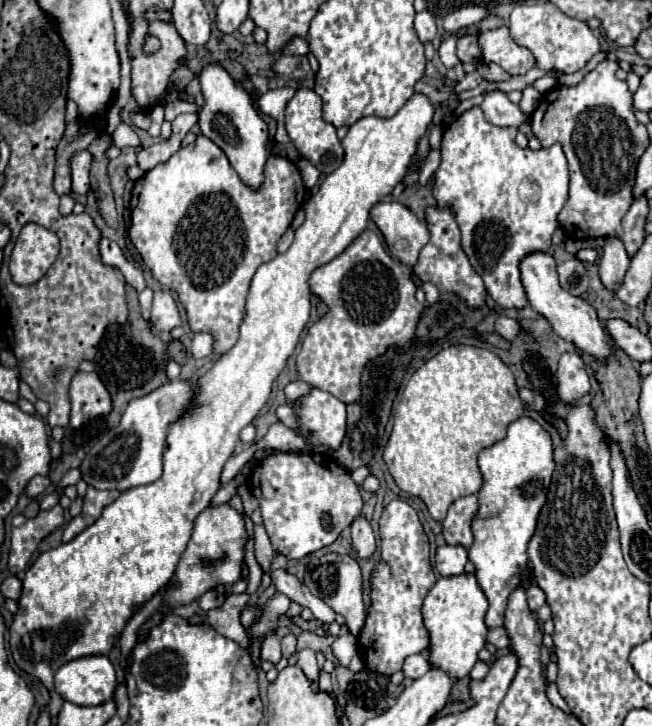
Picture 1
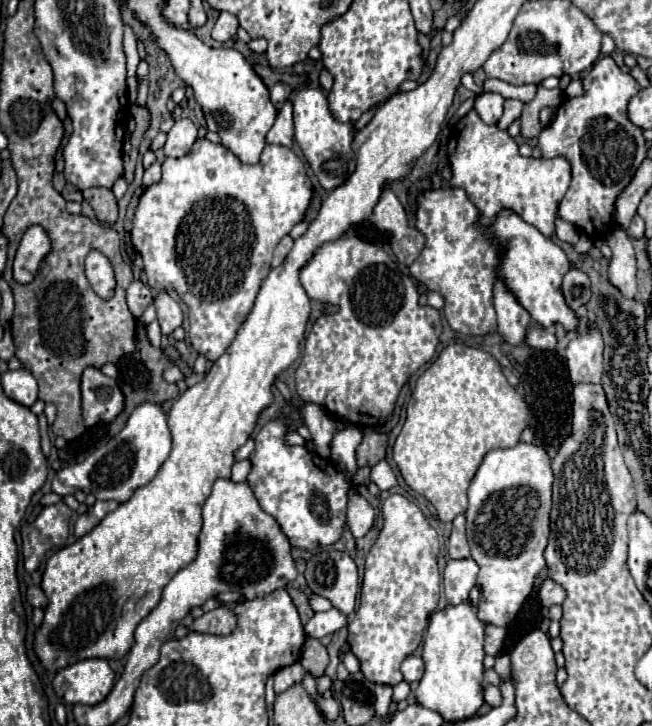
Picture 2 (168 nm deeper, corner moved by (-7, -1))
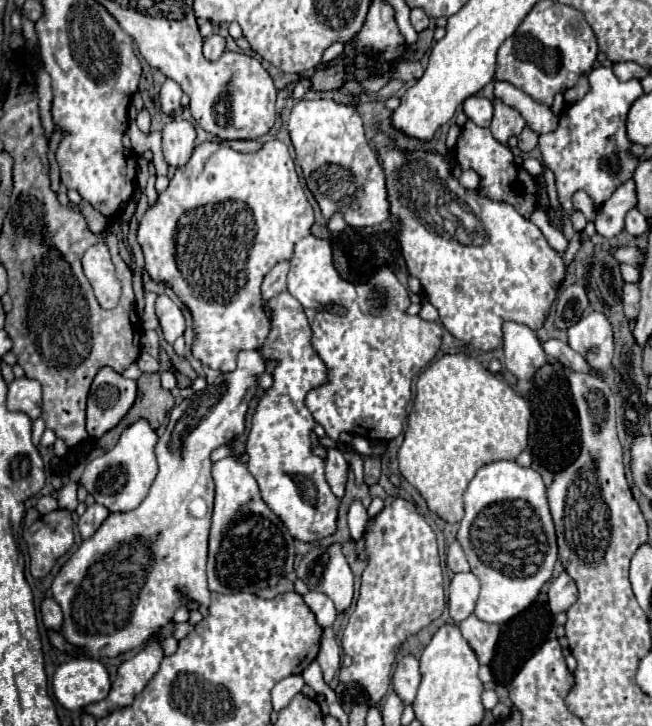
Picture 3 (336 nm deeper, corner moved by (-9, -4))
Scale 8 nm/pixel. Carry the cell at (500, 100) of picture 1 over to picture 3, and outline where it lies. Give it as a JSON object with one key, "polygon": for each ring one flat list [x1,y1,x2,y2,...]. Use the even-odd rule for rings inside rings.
{"polygon":[[468,97,464,101,464,113,470,121,474,121,476,125,480,127,490,127,490,121,492,121,492,103,486,99,486,97]]}

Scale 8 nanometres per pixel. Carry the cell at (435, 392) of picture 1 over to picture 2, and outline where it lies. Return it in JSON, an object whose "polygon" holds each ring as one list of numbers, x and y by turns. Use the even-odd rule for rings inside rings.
{"polygon":[[452,344,440,352,440,356,416,382,407,404,406,422,394,443,394,462,398,464,406,484,432,502,438,518,442,522,452,522,456,514,464,512,468,506,468,484,474,478,484,454,494,448,514,446,527,424,528,406,508,384,500,362,484,350]]}

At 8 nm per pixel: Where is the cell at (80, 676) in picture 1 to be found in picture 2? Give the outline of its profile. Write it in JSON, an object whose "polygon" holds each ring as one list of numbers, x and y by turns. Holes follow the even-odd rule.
{"polygon":[[90,658,62,668,54,690,66,704,100,704,114,686,114,672,104,658]]}

